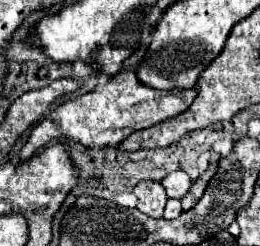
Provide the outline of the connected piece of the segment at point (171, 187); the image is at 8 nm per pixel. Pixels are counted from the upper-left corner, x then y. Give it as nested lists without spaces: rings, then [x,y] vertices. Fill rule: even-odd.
[[[176,170],[176,172],[170,172],[170,174],[162,180],[162,186],[166,188],[168,198],[178,198],[178,200],[180,200],[180,198],[190,190],[192,180],[190,180],[190,176],[188,176],[186,172]]]

